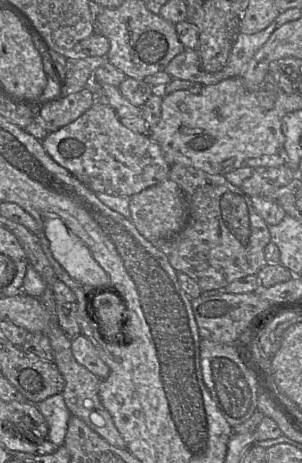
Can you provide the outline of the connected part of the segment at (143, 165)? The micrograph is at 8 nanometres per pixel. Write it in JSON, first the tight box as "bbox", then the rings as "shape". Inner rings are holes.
{"bbox":[41,103,171,197],"shape":[[[95,103],[73,122],[57,131],[49,132],[41,142],[46,153],[56,163],[67,169],[95,193],[131,197],[165,179],[169,179],[171,166],[167,163],[160,145],[148,134],[135,133],[125,127],[115,110],[106,104]]]}

